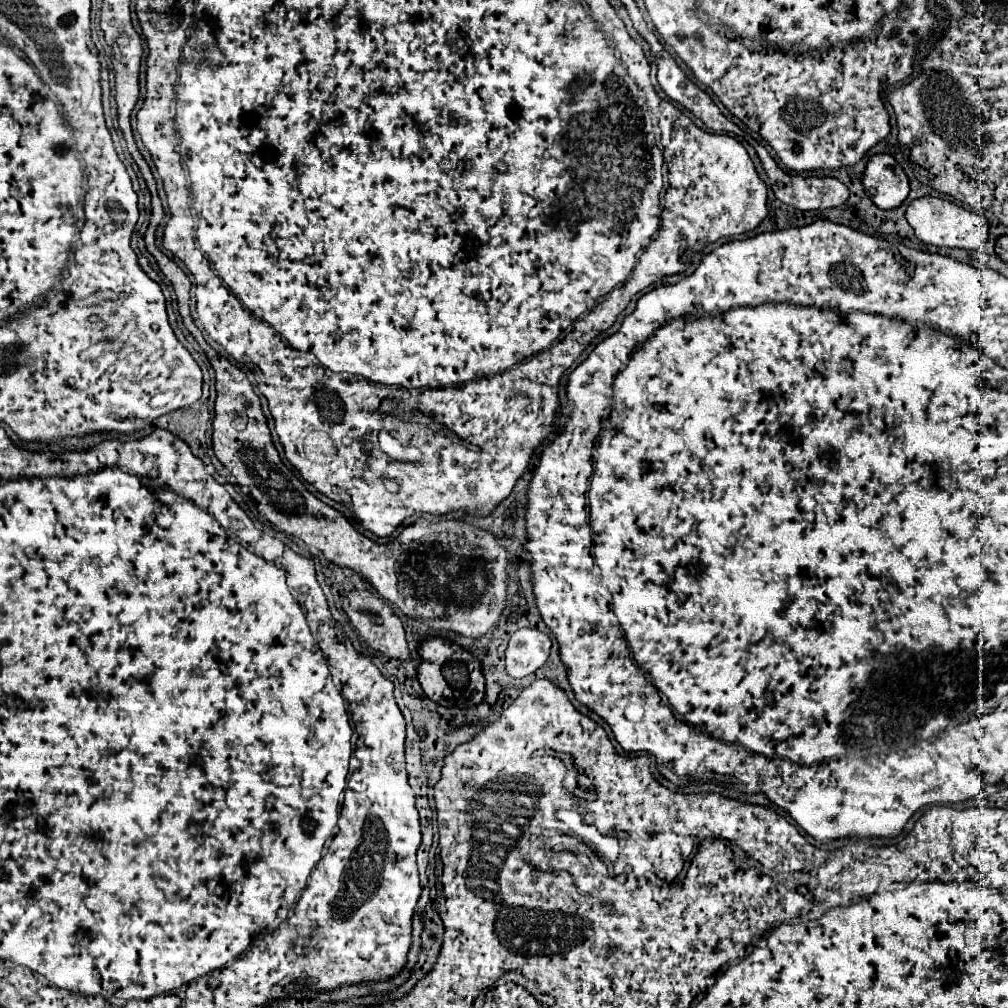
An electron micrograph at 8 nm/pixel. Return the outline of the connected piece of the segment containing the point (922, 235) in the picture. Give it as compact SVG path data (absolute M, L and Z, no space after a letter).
M933 196L917 198L909 204L905 216L915 230L915 236L919 240L923 240L925 244L933 244L933 246L975 250L975 248L981 248L989 236L989 222L983 216L979 216L971 210L965 210L943 198L933 198Z

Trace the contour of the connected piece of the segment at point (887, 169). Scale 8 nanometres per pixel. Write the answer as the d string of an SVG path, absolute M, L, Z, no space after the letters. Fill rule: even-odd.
M875 154L863 174L865 192L881 210L897 208L909 196L909 180L889 154Z

